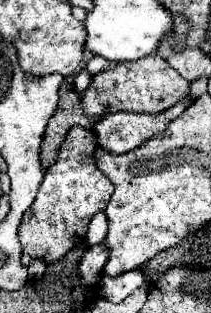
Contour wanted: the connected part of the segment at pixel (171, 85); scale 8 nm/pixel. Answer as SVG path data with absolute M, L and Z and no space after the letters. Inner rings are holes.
M150 55L142 61L122 63L116 69L102 71L94 77L90 87L82 95L82 107L86 115L94 121L102 119L102 115L116 111L134 111L134 113L160 113L180 99L188 97L190 83L178 75L162 57Z

